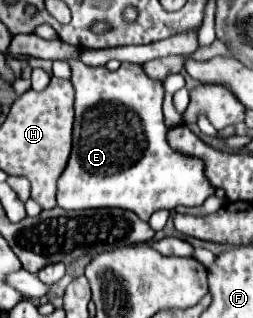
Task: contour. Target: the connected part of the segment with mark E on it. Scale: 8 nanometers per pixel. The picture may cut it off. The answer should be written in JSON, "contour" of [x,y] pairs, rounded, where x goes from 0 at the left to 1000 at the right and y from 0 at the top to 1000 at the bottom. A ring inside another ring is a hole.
{"contour":[[[269,189],[285,223],[281,261],[300,289],[300,314],[292,314],[292,346],[300,346],[300,377],[292,377],[292,415],[285,415],[285,484],[269,497],[269,528],[253,528],[237,566],[229,566],[229,610],[221,610],[221,635],[237,654],[261,660],[332,660],[332,654],[490,654],[490,660],[522,660],[538,667],[538,679],[569,698],[585,698],[585,686],[601,679],[601,667],[617,660],[688,660],[696,648],[791,648],[822,616],[846,610],[838,579],[814,566],[806,553],[806,509],[783,497],[751,497],[751,491],[719,491],[704,478],[688,478],[656,440],[656,396],[648,396],[648,365],[640,365],[640,314],[648,314],[648,270],[640,252],[609,252],[593,239],[577,239],[561,201],[506,201],[482,195],[482,208],[458,226],[435,226],[411,208],[364,214],[324,201],[316,189]]]}

